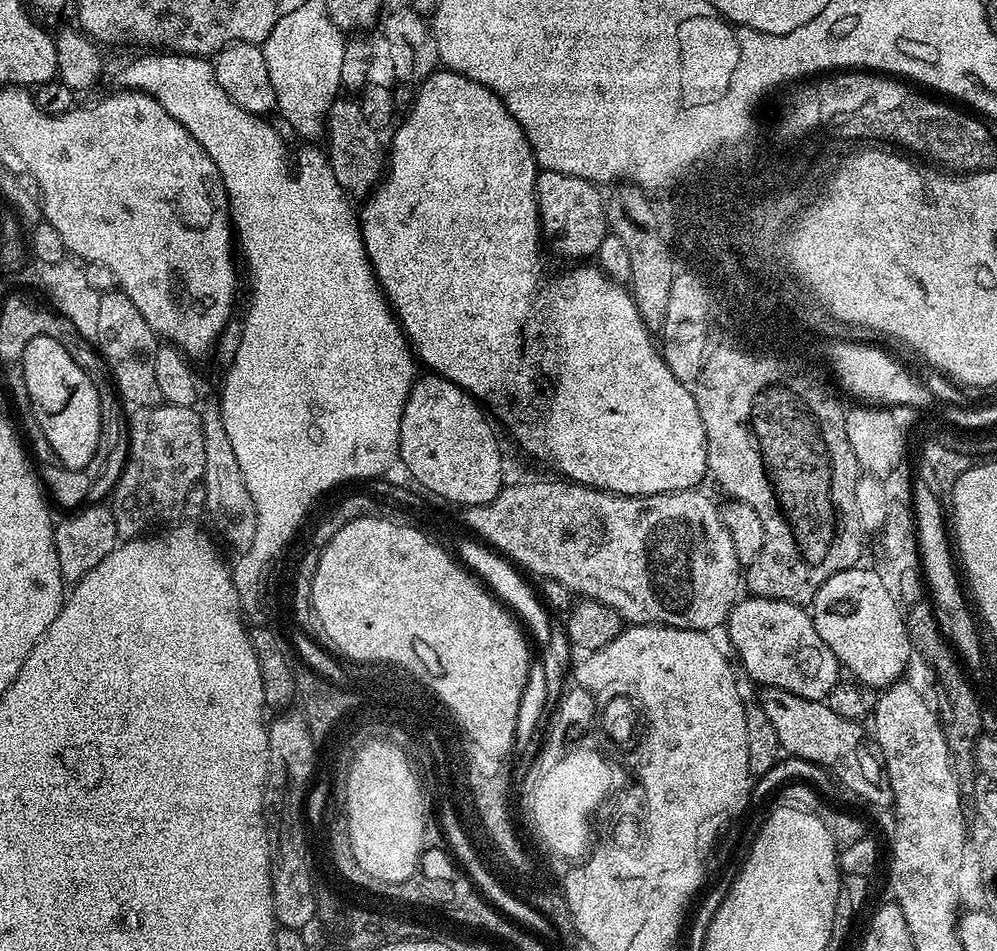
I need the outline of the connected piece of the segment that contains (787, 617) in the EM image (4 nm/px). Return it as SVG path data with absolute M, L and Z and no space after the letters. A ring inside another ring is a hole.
M748 596L733 605L727 621L728 636L734 646L747 674L761 687L778 688L810 701L827 699L836 684L840 682L840 667L836 655L814 628L811 613L801 605L788 603L785 600L762 599Z

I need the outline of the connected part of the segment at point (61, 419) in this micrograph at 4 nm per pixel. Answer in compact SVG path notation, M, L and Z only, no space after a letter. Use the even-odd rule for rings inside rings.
M45 336L26 342L26 350L22 350L22 370L26 404L32 407L31 415L36 418L46 441L50 442L50 448L54 450L59 467L64 467L64 470L87 469L87 464L97 459L100 432L99 392L87 376L87 371L82 368L80 362L70 356L66 346L56 338Z

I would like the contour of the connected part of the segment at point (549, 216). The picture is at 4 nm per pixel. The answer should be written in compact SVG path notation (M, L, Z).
M541 171L536 178L536 201L540 211L541 233L552 243L552 248L560 256L565 256L568 262L580 262L585 258L597 255L599 247L602 246L604 236L610 232L608 227L608 213L606 211L606 200L601 189L590 180L574 178L570 174L558 174L557 172Z

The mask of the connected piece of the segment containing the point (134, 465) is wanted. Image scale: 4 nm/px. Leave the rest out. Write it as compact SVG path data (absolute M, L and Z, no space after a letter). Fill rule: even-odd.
M165 402L156 408L135 409L131 414L133 416L128 416L126 420L127 453L123 461L124 469L116 480L116 489L113 490L110 501L116 523L116 535L121 541L141 539L145 534L172 522L167 520L174 519L176 515L179 517L184 511L186 494L190 494L195 484L203 481L206 466L202 422L195 407L187 408Z

